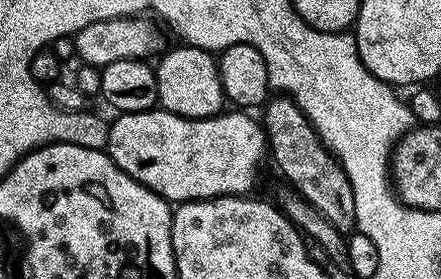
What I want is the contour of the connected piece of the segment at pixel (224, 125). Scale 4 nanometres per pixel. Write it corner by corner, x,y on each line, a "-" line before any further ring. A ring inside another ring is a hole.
153,109
149,112
147,111
129,111
127,113
120,113
115,116
116,120
111,120
109,129
108,129
108,146
106,148
108,155
112,160
118,165
118,169
122,169
129,175
130,177
134,177
134,181
138,181
144,187
149,187
149,189
154,192
155,195
160,195
162,198
168,200
169,204
172,205
179,205
181,203
193,203
196,199
217,199
218,197
222,197
223,195
243,195
247,196
249,193
255,192
252,191
256,187
256,182
260,179
260,166
263,165
264,159
266,163
266,156
269,154
270,146
268,143
268,134
264,131
263,122
259,118
251,119
251,114
245,113
243,110
240,109
228,109
225,110
223,113
218,115
212,115
209,119
187,119
186,117
182,117
181,115
175,115
174,113
170,113
169,111
164,111
161,113
159,110

